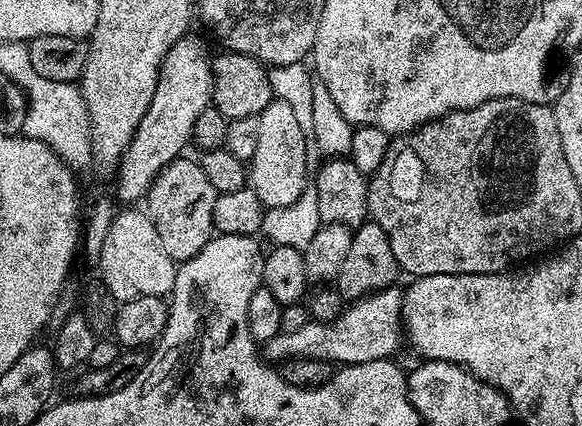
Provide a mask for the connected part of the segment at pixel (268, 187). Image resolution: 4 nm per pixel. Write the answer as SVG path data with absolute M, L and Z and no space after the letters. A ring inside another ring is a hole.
M273 97L270 105L258 117L258 149L254 151L250 163L250 189L260 197L266 208L294 204L310 176L301 126L290 104L278 97ZM296 162L300 162L300 170L280 170L280 166L296 166Z

